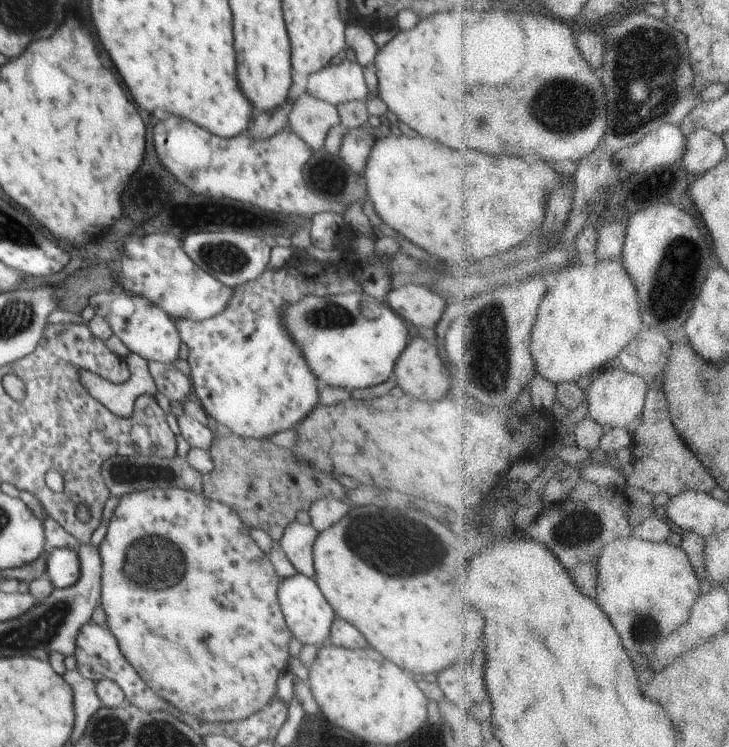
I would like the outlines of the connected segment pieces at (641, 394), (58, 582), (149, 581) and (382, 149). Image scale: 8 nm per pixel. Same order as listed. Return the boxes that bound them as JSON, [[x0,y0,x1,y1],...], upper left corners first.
[[588,367,651,428],[46,548,80,589],[99,488,292,722],[363,133,570,262]]

